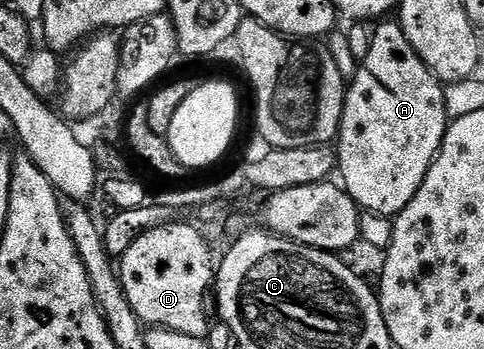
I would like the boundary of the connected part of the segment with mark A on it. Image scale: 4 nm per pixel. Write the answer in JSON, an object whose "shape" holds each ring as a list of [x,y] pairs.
{"shape":[[[390,22],[379,23],[379,28],[373,29],[367,57],[358,64],[358,73],[349,81],[336,151],[337,171],[342,172],[341,187],[358,203],[359,209],[393,218],[402,213],[412,198],[416,198],[416,190],[420,190],[442,145],[448,117],[443,81],[431,72],[416,50],[412,50],[408,38],[402,33],[402,25],[386,23]]]}

